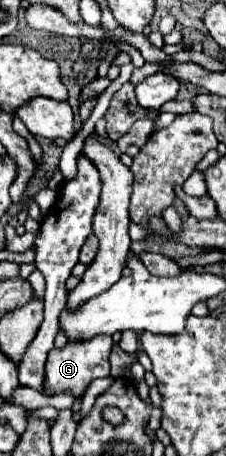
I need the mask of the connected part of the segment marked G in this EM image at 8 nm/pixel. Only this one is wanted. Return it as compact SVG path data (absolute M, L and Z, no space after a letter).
M93 337L89 341L79 341L73 345L65 345L63 349L51 349L47 363L45 363L45 381L43 381L43 395L59 395L69 391L73 399L81 399L89 389L91 381L99 377L109 377L109 353L113 341L111 337Z

